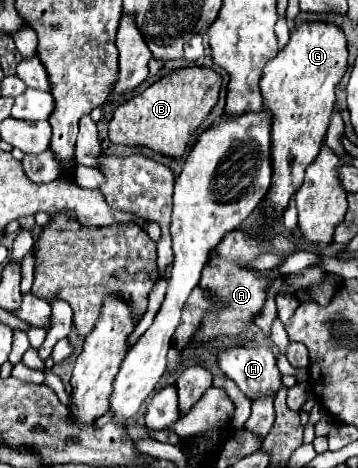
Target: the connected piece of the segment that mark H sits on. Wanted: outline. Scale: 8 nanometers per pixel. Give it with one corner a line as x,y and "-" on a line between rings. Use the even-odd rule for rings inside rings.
230,348
218,352
216,360
220,370
234,380
250,400
258,398
260,394
272,394
283,386
280,370
276,368
276,358
270,348

